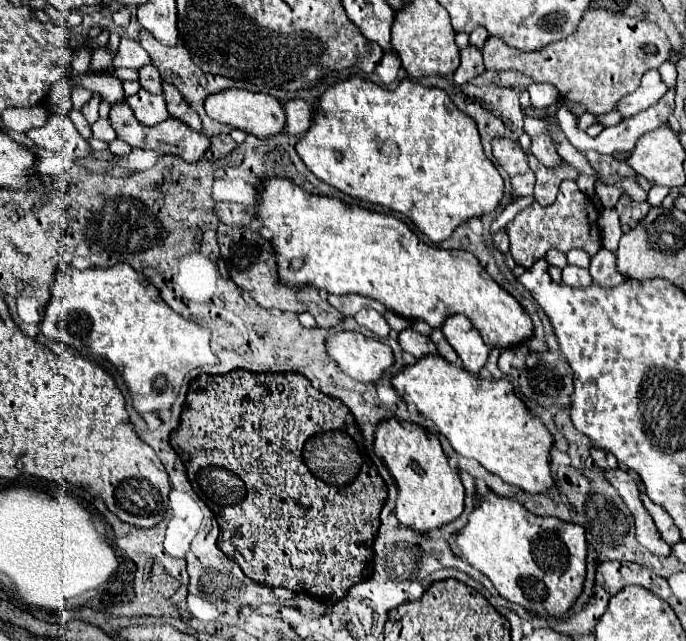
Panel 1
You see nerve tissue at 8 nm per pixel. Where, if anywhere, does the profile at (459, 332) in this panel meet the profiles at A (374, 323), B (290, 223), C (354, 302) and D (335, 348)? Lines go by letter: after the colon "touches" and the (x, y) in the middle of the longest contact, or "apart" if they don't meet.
A: apart
B: touches (472, 325)
C: apart
D: apart

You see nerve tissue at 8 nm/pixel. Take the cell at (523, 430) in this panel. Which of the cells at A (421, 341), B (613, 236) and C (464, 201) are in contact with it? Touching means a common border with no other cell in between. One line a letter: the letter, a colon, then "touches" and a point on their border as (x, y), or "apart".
A: touches (427, 355)
B: apart
C: apart

